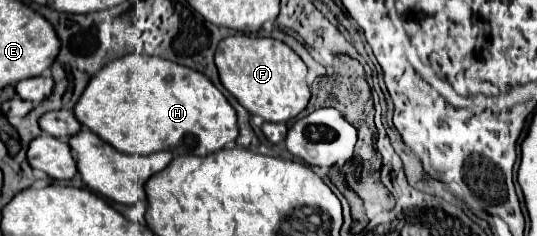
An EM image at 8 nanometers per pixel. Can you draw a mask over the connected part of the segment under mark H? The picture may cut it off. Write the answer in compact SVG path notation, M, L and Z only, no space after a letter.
M129 54L109 62L101 68L83 90L75 104L77 120L125 154L153 154L159 150L173 150L173 156L193 154L205 156L225 148L237 138L237 116L227 98L201 72L175 64L159 56Z

